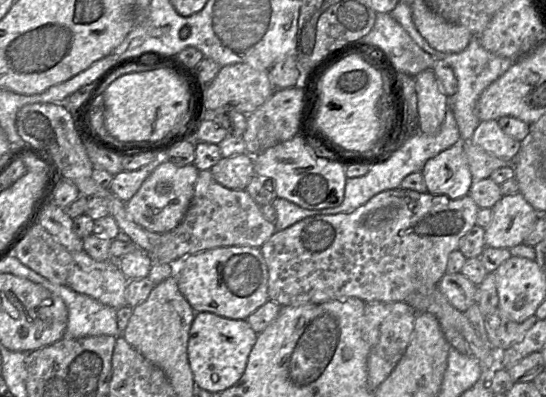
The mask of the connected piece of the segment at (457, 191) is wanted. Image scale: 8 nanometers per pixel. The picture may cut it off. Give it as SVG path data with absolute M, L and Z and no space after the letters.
M462 140L429 159L421 173L424 177L428 193L445 195L453 200L469 195L470 188L473 184L473 177L469 169L464 151L464 142Z

